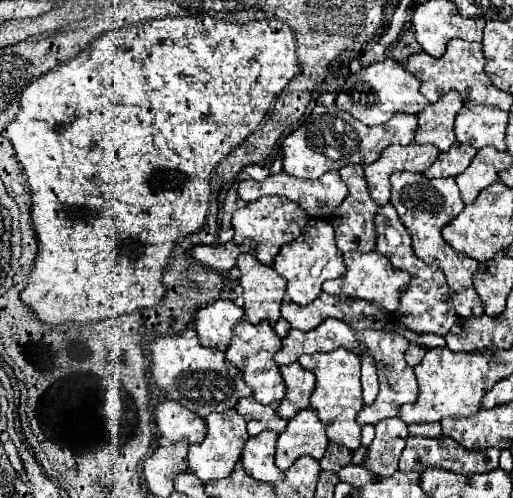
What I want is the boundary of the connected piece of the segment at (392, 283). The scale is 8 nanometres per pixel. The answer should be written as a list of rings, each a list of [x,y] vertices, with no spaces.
[[[347,252],[343,256],[345,256],[347,272],[341,278],[343,280],[341,294],[345,294],[345,296],[357,296],[357,298],[363,298],[363,300],[371,300],[377,306],[381,306],[381,308],[385,308],[389,312],[395,312],[397,302],[399,302],[399,290],[409,284],[411,276],[407,272],[403,272],[403,270],[393,268],[391,262],[383,254],[377,254],[377,252],[369,252],[369,254]]]

